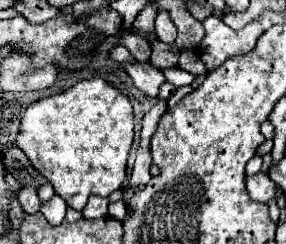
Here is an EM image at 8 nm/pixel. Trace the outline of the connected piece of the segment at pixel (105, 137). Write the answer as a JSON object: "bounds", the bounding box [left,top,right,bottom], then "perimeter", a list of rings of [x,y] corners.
{"bounds":[16,77,134,211],"perimeter":[[[92,77],[88,81],[76,83],[72,89],[64,93],[28,105],[24,119],[20,123],[16,145],[26,153],[34,169],[42,173],[48,179],[48,183],[52,183],[54,193],[60,195],[68,207],[82,211],[90,195],[108,197],[112,191],[122,187],[132,137],[134,137],[134,115],[128,97],[122,95],[116,87],[108,85],[104,79]]]}

